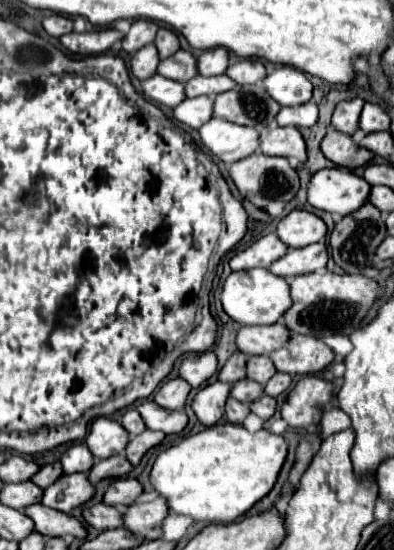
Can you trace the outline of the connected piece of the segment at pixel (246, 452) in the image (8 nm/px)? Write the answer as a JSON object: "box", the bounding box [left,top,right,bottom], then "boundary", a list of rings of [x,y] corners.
{"box":[150,424,288,522],"boundary":[[[216,424],[158,454],[150,482],[168,500],[176,514],[206,522],[234,522],[262,500],[276,484],[288,444],[268,430],[248,432],[244,426]]]}

